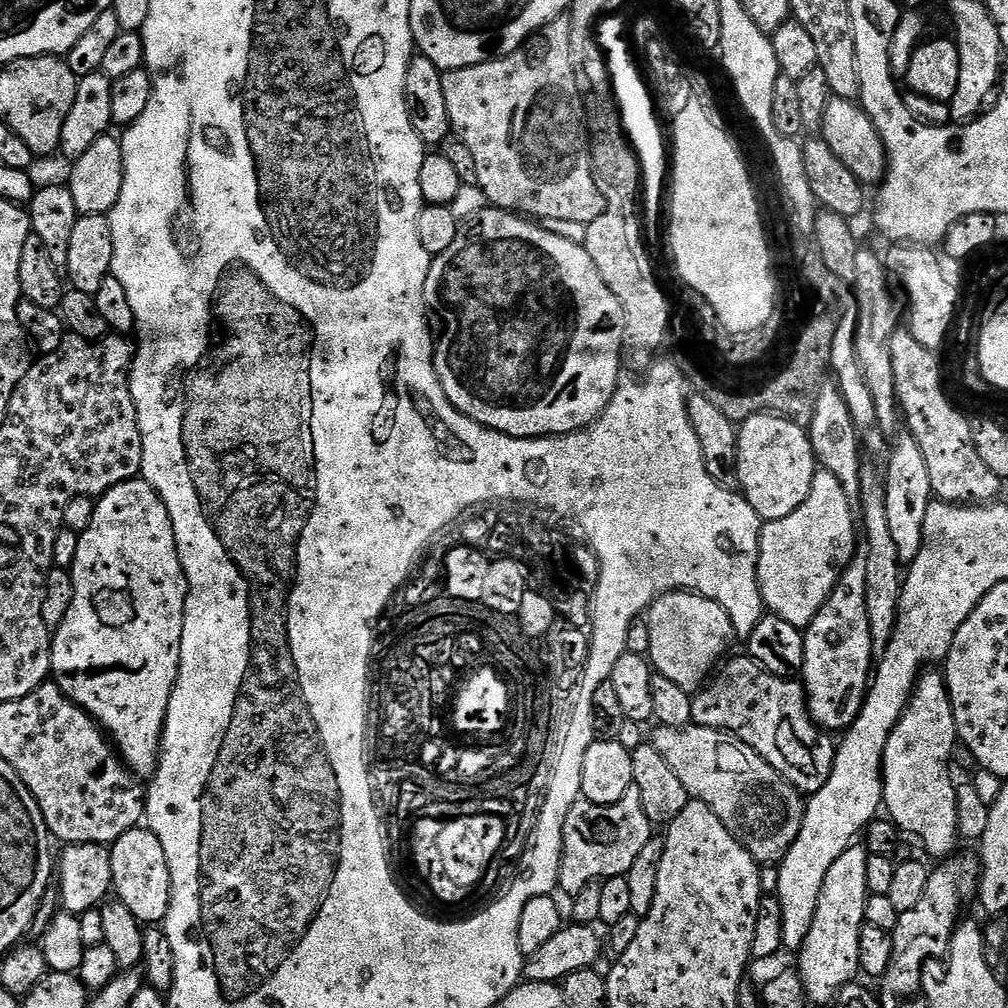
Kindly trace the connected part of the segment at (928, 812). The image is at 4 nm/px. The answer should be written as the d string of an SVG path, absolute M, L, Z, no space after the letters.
M928 670L916 682L910 702L890 734L884 751L884 803L887 819L891 820L901 833L913 832L924 843L924 848L936 858L947 858L957 851L956 839L960 836L960 804L956 801L956 788L952 785L952 772L948 763L952 760L952 751L958 748L956 723L952 699L948 693L948 684L940 670Z

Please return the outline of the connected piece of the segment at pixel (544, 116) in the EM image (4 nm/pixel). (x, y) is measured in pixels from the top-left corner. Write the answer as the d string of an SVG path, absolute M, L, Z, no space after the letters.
M567 14L554 18L554 22L550 22L545 28L541 28L540 31L528 37L523 46L514 50L514 54L506 54L497 60L487 60L478 66L466 66L462 70L450 70L444 73L442 95L446 97L446 110L450 110L452 136L463 142L470 149L474 162L478 162L478 182L480 189L486 194L489 205L523 214L540 222L550 218L566 218L566 222L582 222L589 225L603 214L606 205L602 190L598 190L592 173L592 159L588 145L588 119L584 113L584 98L580 83L576 81L574 58L570 54L570 18Z

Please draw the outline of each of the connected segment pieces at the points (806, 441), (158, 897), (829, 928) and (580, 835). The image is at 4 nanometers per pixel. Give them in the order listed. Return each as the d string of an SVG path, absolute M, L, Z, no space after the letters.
M771 414L752 416L739 425L738 431L740 437L738 438L738 470L736 473L740 479L739 491L742 493L744 501L750 506L754 506L754 510L764 522L781 520L786 518L786 514L794 514L794 510L798 510L802 506L802 502L806 502L806 498L810 494L810 486L818 471L816 455L807 431L784 416Z
M137 826L126 830L122 838L118 838L110 846L112 854L112 887L115 899L121 900L129 908L130 914L138 918L141 925L160 926L168 917L172 883L170 882L170 866L166 862L166 850L162 850L162 842L147 826Z
M853 843L830 866L826 882L822 882L822 894L818 894L818 910L814 910L814 922L810 934L806 934L804 945L798 950L798 971L806 986L806 994L813 1005L831 1005L836 995L861 975L858 958L858 934L866 923L866 902L869 898L866 882L866 862L869 851L863 843Z
M635 786L626 790L626 794L622 794L622 798L610 806L598 806L583 798L577 800L576 805L562 817L562 824L564 824L562 829L564 849L558 888L561 893L564 891L565 897L568 898L578 895L587 884L603 882L615 876L627 876L630 866L634 866L638 854L654 834L654 826L646 818L646 810L642 810L642 802L638 798Z

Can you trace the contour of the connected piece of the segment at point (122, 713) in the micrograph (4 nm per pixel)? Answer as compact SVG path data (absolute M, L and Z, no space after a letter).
M137 478L122 481L96 500L94 518L88 529L79 533L79 538L78 554L70 569L74 582L74 602L70 602L70 610L66 610L66 618L62 618L62 622L54 630L51 679L63 690L65 696L70 697L79 708L90 713L92 719L104 729L125 765L135 772L137 777L148 778L155 773L156 763L160 761L160 740L164 737L164 723L170 706L170 694L176 685L182 654L182 622L186 610L188 583L186 574L182 570L182 562L178 558L174 526L170 522L170 514L162 498L143 478Z

